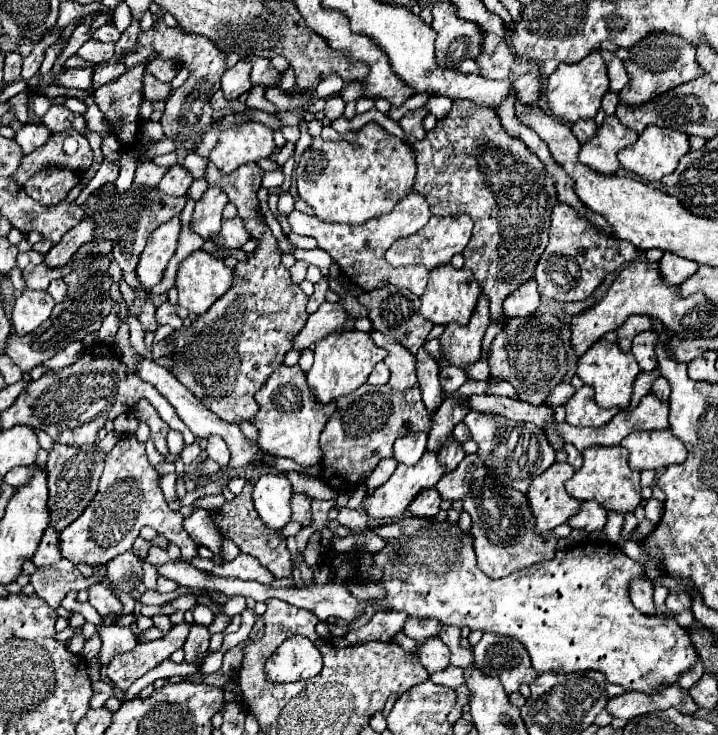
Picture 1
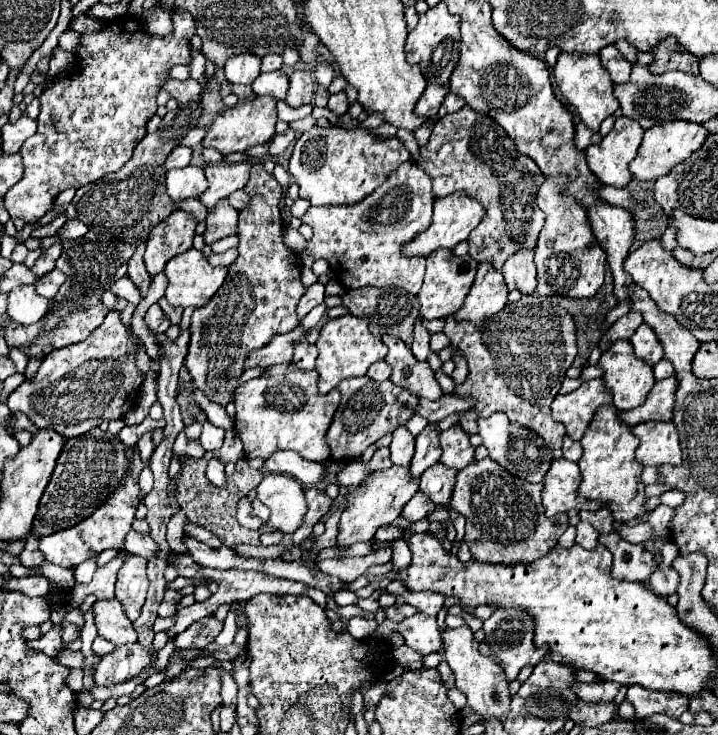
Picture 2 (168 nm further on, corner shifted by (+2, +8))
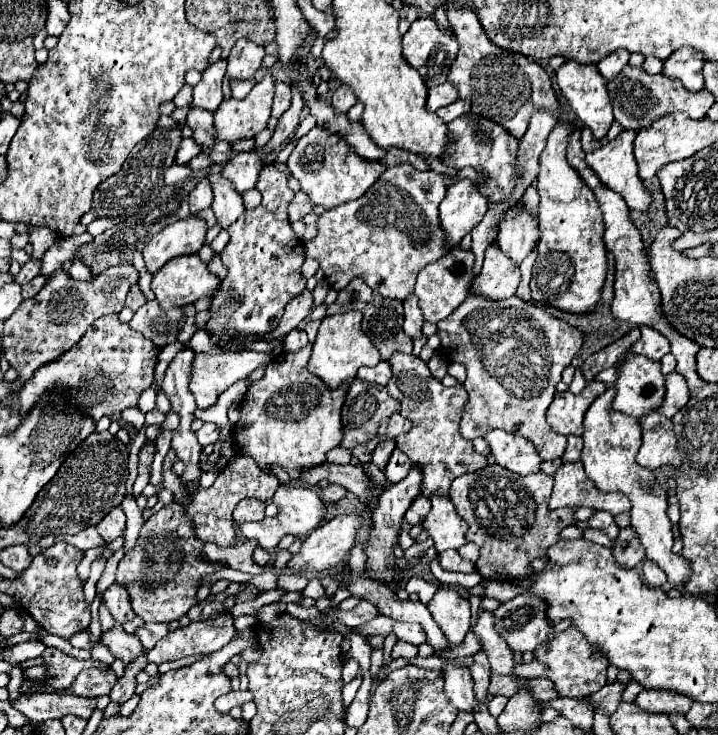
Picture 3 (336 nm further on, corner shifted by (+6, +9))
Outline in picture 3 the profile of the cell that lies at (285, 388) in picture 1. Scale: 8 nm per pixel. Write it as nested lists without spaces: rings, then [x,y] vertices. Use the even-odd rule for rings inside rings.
[[[306,345],[298,353],[280,353],[266,367],[266,375],[254,381],[242,403],[240,419],[232,429],[238,449],[252,457],[258,467],[276,463],[292,481],[300,481],[304,469],[326,463],[326,453],[342,441],[342,405],[346,387],[350,383],[330,389],[320,377],[312,375],[306,365],[312,345]]]

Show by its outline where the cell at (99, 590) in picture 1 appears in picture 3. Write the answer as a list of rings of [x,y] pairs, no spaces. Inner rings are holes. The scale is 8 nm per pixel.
[[[120,625],[112,627],[110,631],[102,633],[102,643],[110,649],[110,653],[120,659],[124,665],[130,665],[140,653],[142,653],[142,643],[138,641],[136,635],[126,633]]]

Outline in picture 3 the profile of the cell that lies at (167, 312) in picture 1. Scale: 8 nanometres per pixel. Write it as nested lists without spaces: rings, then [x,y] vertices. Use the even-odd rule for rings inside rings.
[[[148,301],[144,307],[140,307],[132,321],[130,327],[134,331],[140,331],[144,337],[154,341],[158,347],[166,347],[168,343],[174,343],[178,333],[180,333],[180,321],[182,321],[182,311],[162,311],[156,301]]]

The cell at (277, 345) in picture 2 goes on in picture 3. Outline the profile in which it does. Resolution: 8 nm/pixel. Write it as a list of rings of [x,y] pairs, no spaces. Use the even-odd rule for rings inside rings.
[[[218,351],[218,353],[196,353],[192,361],[192,371],[190,371],[190,393],[196,399],[198,409],[208,409],[218,401],[218,395],[224,393],[232,383],[238,379],[246,379],[254,369],[268,365],[270,357],[268,353],[256,353],[256,351]]]

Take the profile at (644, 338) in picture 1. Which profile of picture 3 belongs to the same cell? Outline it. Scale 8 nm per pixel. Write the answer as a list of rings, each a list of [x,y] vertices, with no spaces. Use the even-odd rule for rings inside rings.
[[[640,327],[640,341],[632,347],[634,353],[644,355],[650,361],[660,361],[670,351],[670,341],[652,327]]]

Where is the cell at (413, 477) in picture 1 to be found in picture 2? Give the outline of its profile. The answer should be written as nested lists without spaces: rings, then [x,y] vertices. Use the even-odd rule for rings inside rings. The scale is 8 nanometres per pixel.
[[[392,466],[388,470],[380,470],[380,472],[372,472],[354,492],[348,494],[348,502],[346,502],[346,508],[342,512],[342,518],[340,518],[340,532],[338,532],[338,548],[348,548],[350,544],[354,542],[368,542],[374,538],[374,532],[380,528],[380,526],[386,526],[386,524],[392,524],[404,504],[418,492],[418,480],[420,478],[410,478],[410,468],[404,468],[404,466]]]

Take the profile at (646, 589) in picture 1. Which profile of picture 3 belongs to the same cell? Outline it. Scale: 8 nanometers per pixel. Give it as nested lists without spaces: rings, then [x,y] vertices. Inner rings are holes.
[[[630,525],[626,529],[620,529],[620,535],[614,541],[612,553],[616,563],[626,569],[634,569],[644,559],[644,549],[642,545],[638,545],[638,535]]]

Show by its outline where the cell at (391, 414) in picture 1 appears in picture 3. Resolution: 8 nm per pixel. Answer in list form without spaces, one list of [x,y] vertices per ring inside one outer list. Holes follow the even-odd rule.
[[[352,379],[342,407],[344,439],[340,447],[352,451],[356,445],[370,441],[376,437],[382,419],[396,411],[400,411],[400,405],[388,395],[386,387]]]

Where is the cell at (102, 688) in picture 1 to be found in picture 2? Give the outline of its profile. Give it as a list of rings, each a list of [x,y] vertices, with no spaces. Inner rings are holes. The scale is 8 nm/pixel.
[[[81,668],[71,669],[68,678],[66,679],[68,686],[75,692],[80,691],[83,688],[83,671]]]

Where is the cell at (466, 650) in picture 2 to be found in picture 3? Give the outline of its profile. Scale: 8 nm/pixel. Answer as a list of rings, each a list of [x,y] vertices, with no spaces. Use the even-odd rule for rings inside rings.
[[[440,587],[428,603],[428,609],[434,621],[444,631],[450,645],[454,647],[462,643],[464,635],[470,631],[470,603],[462,599],[456,591]]]

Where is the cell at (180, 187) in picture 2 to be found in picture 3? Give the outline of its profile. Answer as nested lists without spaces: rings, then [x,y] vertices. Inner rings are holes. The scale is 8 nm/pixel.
[[[204,179],[196,185],[196,189],[190,193],[190,213],[192,215],[198,215],[202,209],[208,209],[212,207],[212,187],[210,187],[210,181]]]

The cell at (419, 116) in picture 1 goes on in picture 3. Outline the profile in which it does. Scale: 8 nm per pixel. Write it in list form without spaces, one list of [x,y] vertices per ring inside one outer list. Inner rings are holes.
[[[444,83],[444,85],[438,85],[438,87],[432,87],[428,91],[428,103],[426,103],[426,109],[430,113],[434,113],[436,109],[440,107],[446,107],[450,103],[454,103],[458,99],[458,89],[450,83]]]

